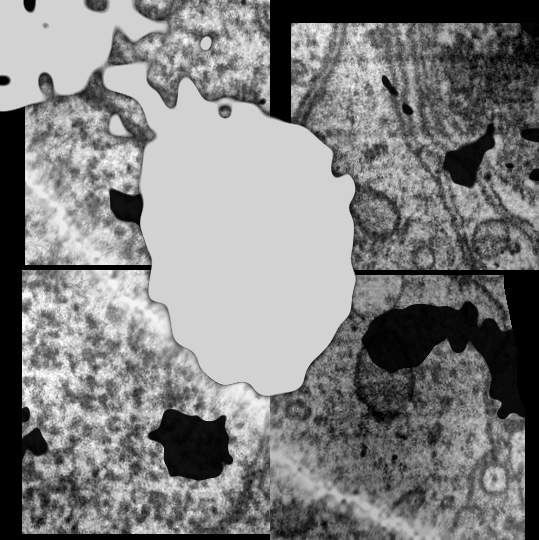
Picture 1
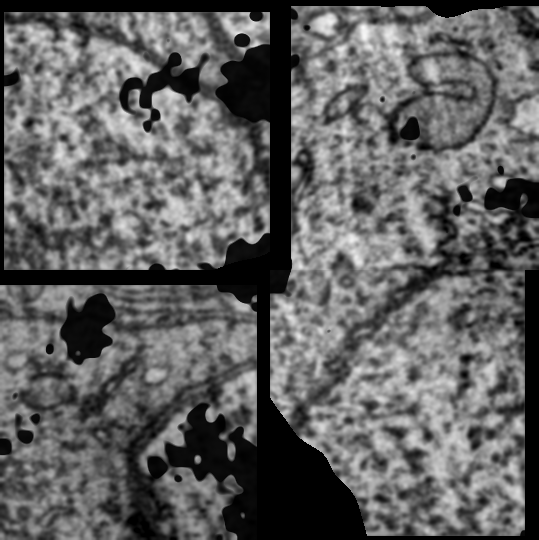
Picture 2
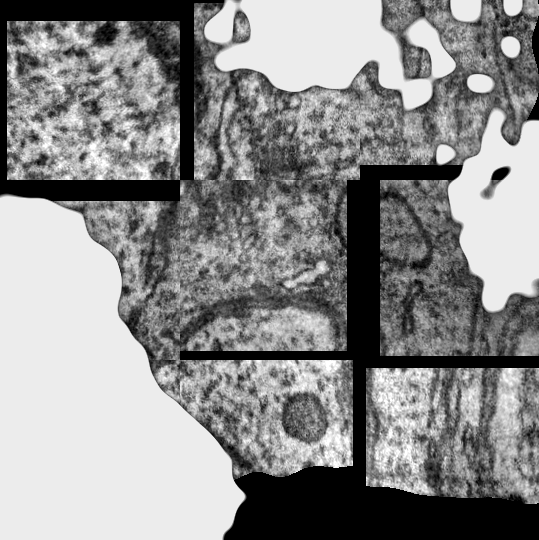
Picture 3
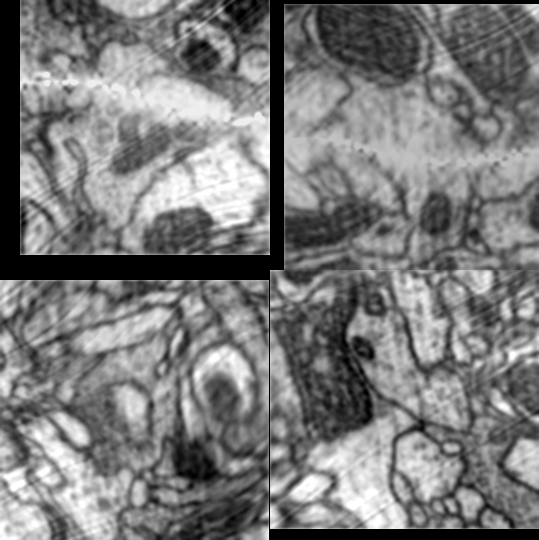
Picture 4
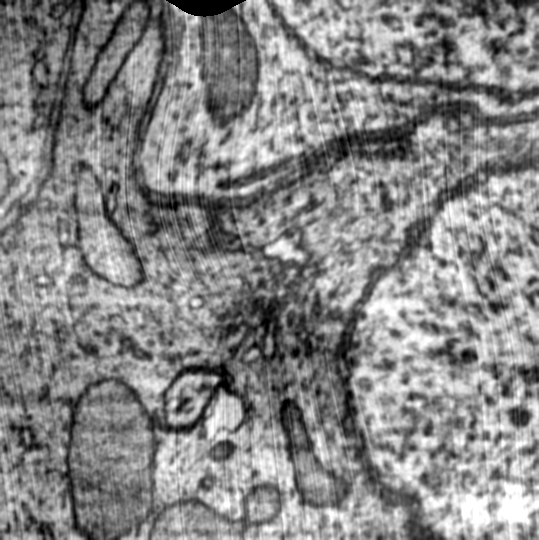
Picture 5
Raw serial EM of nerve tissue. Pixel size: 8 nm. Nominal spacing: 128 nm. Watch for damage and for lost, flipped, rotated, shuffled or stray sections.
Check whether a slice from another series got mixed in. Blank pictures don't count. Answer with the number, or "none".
4

